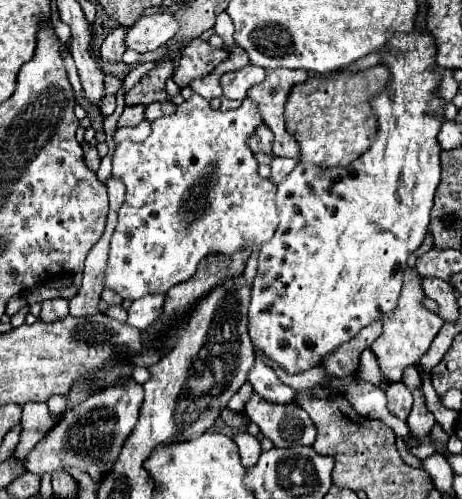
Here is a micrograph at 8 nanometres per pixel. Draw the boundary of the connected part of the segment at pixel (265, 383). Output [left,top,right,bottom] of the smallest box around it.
[249,363,295,403]

